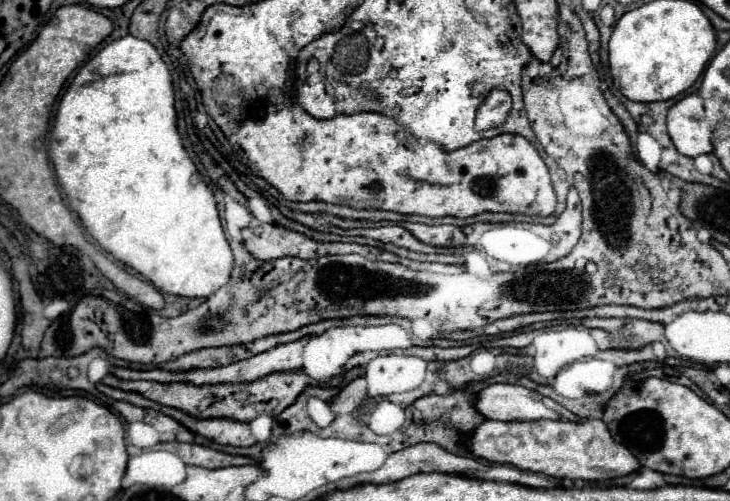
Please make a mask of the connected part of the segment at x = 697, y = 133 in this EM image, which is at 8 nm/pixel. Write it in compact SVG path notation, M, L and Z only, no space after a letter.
M689 94L669 108L667 130L683 156L695 158L713 150L711 122L703 112L703 98L699 94Z

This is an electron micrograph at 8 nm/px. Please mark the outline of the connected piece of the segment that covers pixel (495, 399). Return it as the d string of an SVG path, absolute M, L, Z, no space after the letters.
M491 384L487 388L483 388L477 396L475 396L475 410L487 418L487 420L503 420L503 422L511 422L511 420L573 420L577 418L575 414L571 414L567 408L559 406L557 402L553 402L547 396L541 396L535 390L517 386L517 384Z

